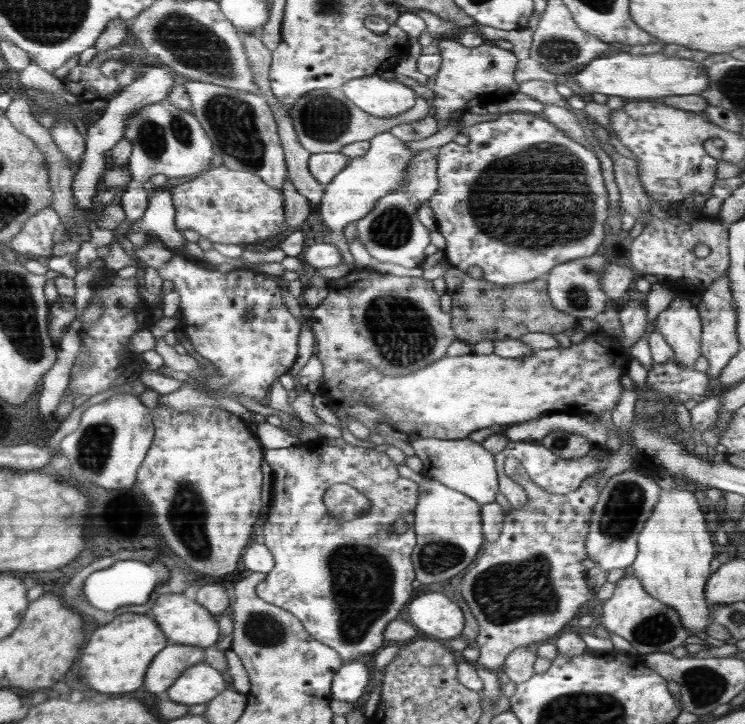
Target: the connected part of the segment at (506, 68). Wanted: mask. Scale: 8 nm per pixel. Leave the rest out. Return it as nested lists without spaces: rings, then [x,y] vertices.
[[[455,38],[440,39],[437,45],[442,56],[442,64],[438,74],[431,79],[430,87],[435,97],[430,101],[432,114],[438,121],[438,130],[449,124],[454,111],[465,111],[474,106],[486,107],[487,104],[499,105],[518,90],[519,85],[514,79],[514,72],[519,58],[516,58],[512,51],[488,42],[476,48],[468,48],[462,46]]]

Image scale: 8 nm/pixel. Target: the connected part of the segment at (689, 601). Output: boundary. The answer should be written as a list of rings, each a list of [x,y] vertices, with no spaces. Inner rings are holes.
[[[680,487],[660,489],[654,511],[638,535],[638,554],[629,568],[629,571],[642,581],[642,587],[646,589],[646,593],[678,611],[683,628],[691,632],[691,640],[704,638],[704,631],[709,626],[710,608],[704,598],[704,589],[710,577],[710,562],[714,558],[715,548],[710,533],[706,529],[706,522],[694,493]]]

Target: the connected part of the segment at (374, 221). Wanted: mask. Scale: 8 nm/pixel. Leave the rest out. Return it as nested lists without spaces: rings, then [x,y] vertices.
[[[423,151],[407,167],[407,182],[375,204],[374,209],[356,221],[358,237],[375,262],[392,262],[406,269],[426,266],[426,246],[430,231],[418,220],[417,211],[435,194],[438,188],[437,160]]]

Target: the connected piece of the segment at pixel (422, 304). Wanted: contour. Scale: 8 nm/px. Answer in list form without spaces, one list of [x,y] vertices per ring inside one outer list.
[[[356,268],[338,280],[331,280],[326,299],[320,303],[313,314],[310,314],[310,330],[315,336],[316,354],[323,365],[323,380],[337,385],[340,376],[338,371],[346,370],[346,366],[354,358],[372,363],[380,372],[406,374],[420,370],[442,356],[446,349],[457,338],[452,325],[451,313],[445,313],[439,306],[439,296],[433,289],[433,282],[408,276],[393,276],[392,274],[368,274],[368,269]]]

